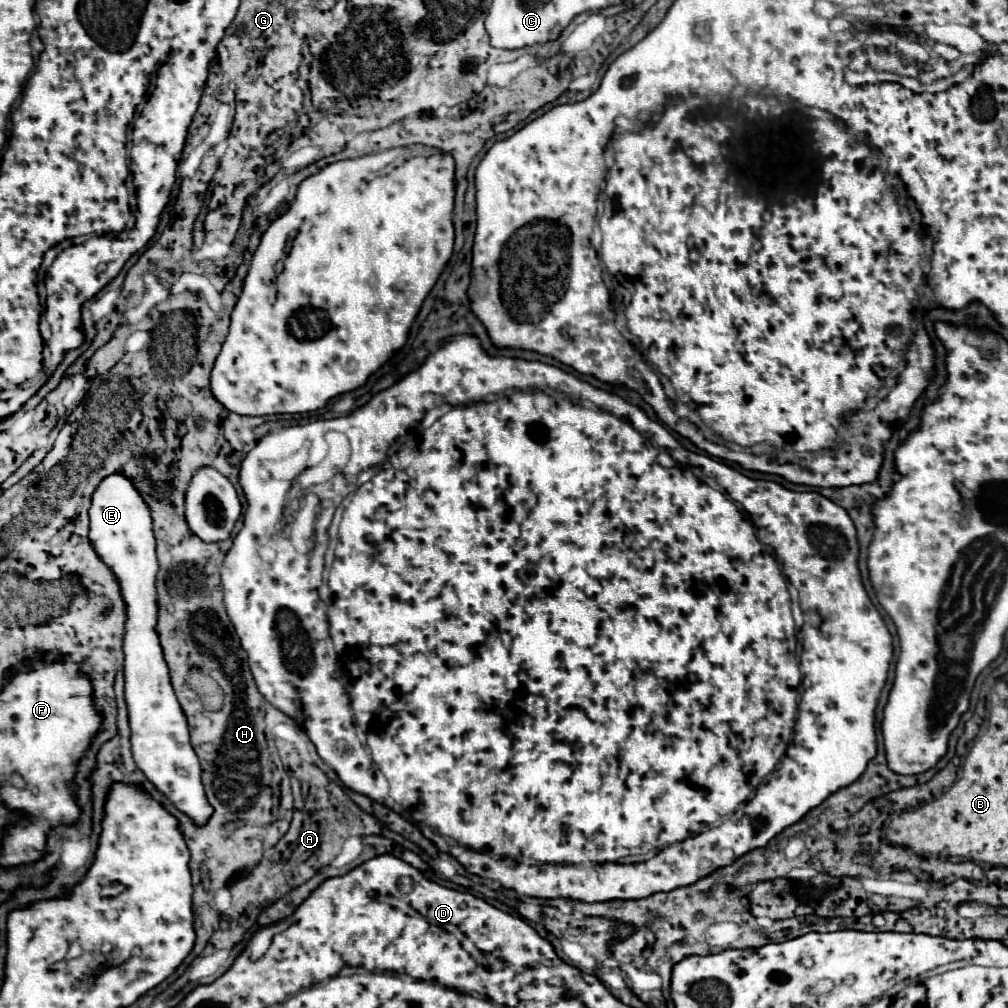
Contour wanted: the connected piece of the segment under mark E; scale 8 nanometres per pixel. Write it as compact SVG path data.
M109 474L93 492L91 502L91 544L95 552L109 564L121 584L121 594L127 604L125 626L125 698L131 724L131 746L135 764L143 774L187 816L205 824L209 818L209 802L201 784L201 768L197 754L191 748L185 714L175 698L169 682L169 670L163 660L159 638L155 632L157 622L157 556L155 538L151 528L151 512L133 482L121 474Z

